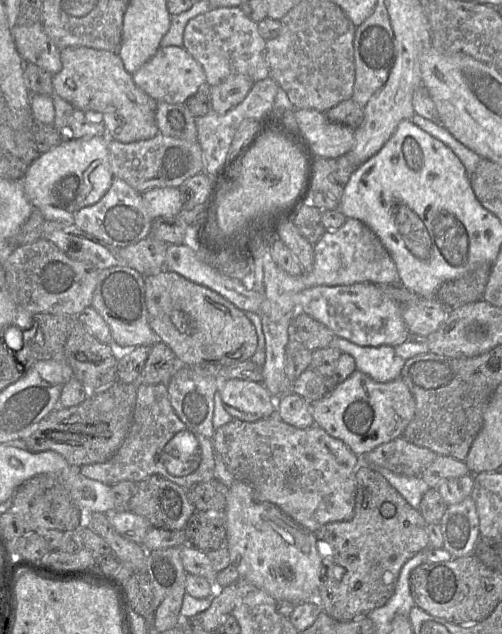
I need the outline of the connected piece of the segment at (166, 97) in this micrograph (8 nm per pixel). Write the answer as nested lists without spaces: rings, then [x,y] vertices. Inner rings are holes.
[[[159,47],[156,53],[134,74],[135,84],[156,101],[169,104],[186,104],[199,87],[206,83],[206,74],[202,66],[184,47]]]

